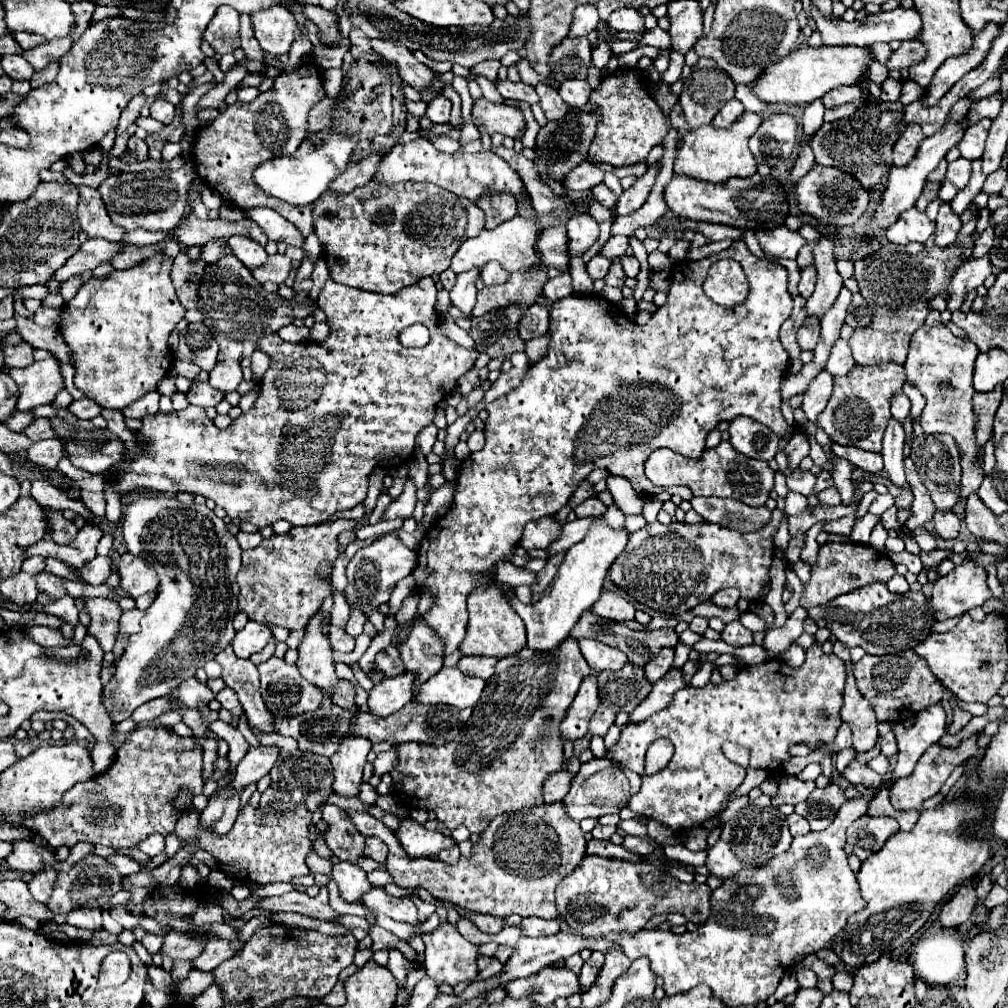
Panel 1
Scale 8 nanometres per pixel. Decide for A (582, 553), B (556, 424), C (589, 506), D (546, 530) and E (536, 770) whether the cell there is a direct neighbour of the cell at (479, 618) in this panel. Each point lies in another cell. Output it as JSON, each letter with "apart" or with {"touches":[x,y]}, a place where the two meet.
{"A":{"touches":[516,613]},"B":{"touches":[467,611]},"C":"apart","D":"apart","E":{"touches":[511,653]}}

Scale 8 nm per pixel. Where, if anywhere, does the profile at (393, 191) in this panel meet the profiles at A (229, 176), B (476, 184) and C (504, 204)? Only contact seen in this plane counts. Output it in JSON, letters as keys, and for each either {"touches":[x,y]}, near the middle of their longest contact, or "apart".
{"A":{"touches":[312,217]},"B":{"touches":[426,182]},"C":{"touches":[483,212]}}

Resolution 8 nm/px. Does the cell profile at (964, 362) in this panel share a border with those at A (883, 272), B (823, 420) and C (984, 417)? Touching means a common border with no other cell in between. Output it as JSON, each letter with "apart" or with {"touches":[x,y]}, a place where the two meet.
{"A":{"touches":[910,342]},"B":{"touches":[905,372]},"C":{"touches":[975,423]}}

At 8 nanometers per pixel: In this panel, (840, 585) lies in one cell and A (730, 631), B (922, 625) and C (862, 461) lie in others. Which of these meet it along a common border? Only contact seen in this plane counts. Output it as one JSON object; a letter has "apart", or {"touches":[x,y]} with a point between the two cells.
{"A":"apart","B":{"touches":[846,594]},"C":"apart"}

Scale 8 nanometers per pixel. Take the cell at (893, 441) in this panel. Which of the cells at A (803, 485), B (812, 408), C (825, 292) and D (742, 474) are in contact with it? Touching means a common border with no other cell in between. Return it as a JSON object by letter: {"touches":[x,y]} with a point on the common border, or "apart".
{"A":"apart","B":"apart","C":"apart","D":"apart"}

